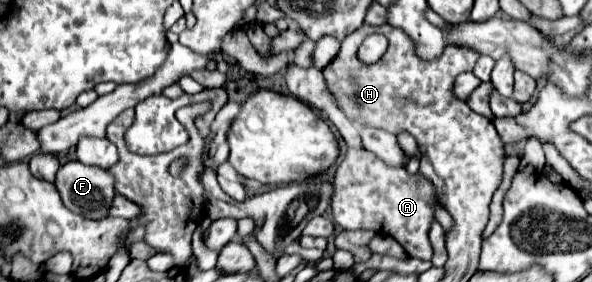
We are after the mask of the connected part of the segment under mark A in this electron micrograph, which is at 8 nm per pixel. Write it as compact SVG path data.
M379 164L383 170L381 182L375 184L335 184L335 194L331 200L333 220L343 230L367 228L381 234L391 234L411 258L431 260L433 248L429 244L429 228L433 222L434 206L438 204L436 191L431 182L421 174L409 174L405 168L391 168Z

